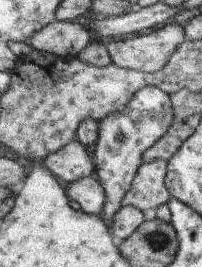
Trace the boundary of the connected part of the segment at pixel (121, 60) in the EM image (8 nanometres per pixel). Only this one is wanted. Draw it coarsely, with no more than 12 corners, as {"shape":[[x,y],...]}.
{"shape":[[172,22],[146,35],[111,40],[111,64],[152,73],[185,36]]}

